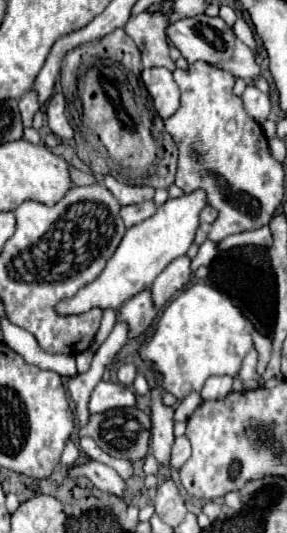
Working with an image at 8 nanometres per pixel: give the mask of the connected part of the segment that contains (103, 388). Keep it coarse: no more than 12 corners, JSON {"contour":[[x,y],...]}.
{"contour":[[99,382],[89,412],[135,406],[129,386]]}

